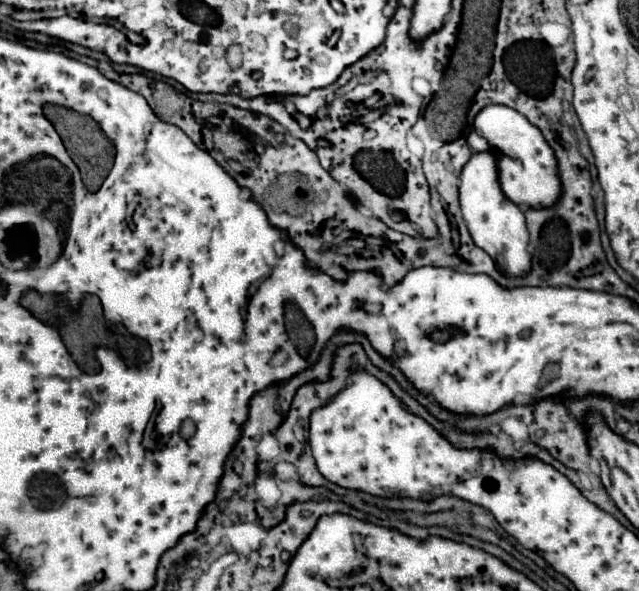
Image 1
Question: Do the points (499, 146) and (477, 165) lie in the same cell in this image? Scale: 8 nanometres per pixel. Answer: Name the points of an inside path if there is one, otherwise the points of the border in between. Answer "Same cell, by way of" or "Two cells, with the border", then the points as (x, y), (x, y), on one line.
Two cells, with the border (474, 152), (494, 154), (495, 159), (498, 161), (498, 178), (502, 192), (514, 204), (523, 208)

